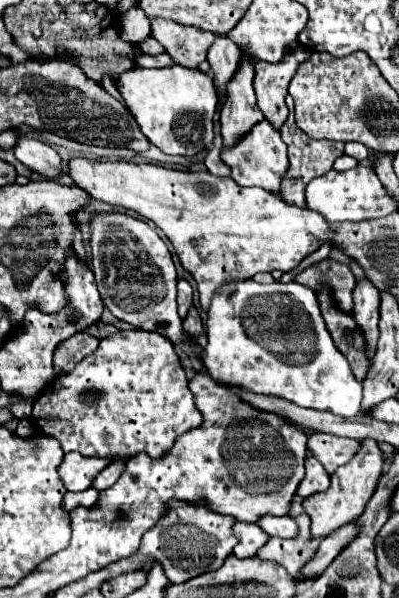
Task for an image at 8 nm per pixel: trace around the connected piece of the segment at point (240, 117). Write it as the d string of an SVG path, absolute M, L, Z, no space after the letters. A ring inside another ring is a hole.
M243 55L243 63L235 73L235 79L227 83L227 101L221 109L221 133L223 147L235 145L253 125L263 119L263 113L255 101L253 89L255 77L255 59L251 55Z

